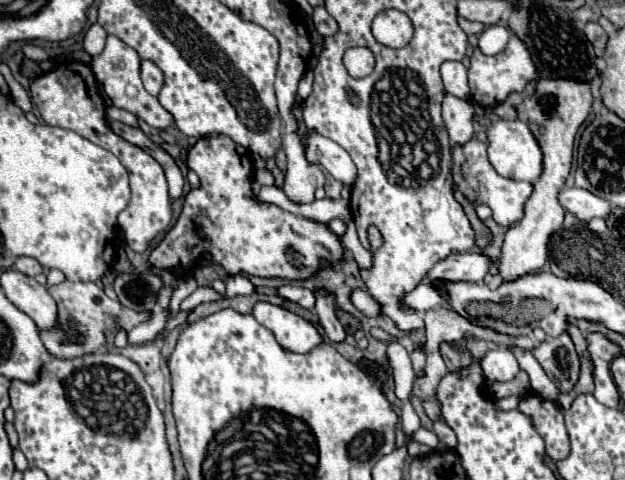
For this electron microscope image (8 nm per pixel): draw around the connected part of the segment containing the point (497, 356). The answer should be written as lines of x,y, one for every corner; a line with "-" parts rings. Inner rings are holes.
507,347
487,351
481,359
481,367
483,367
485,379
489,381
509,381
521,371
513,351

